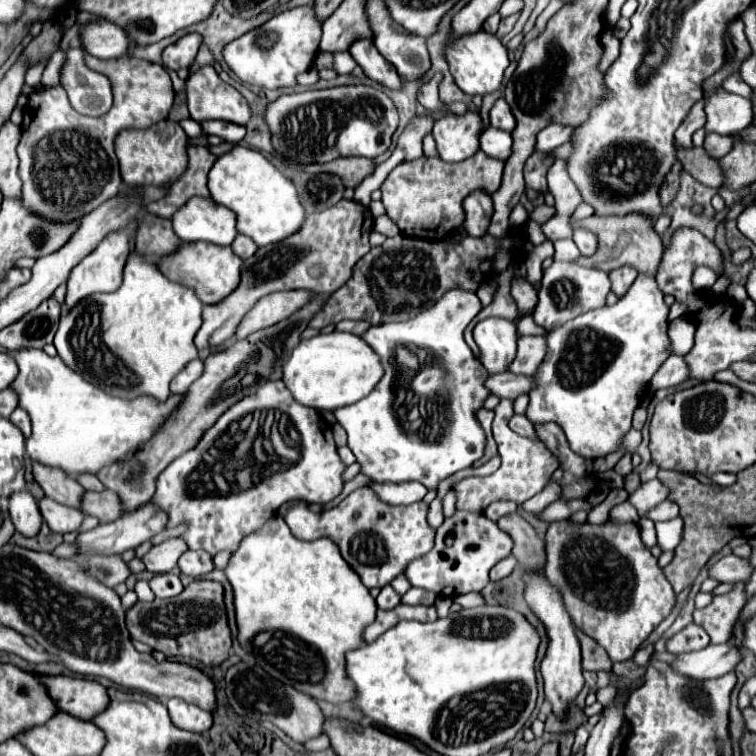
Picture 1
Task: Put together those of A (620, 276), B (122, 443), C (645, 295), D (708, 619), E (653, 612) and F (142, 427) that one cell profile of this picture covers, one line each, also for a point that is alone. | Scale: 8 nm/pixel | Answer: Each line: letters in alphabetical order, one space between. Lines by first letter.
A
B F
C
D
E

